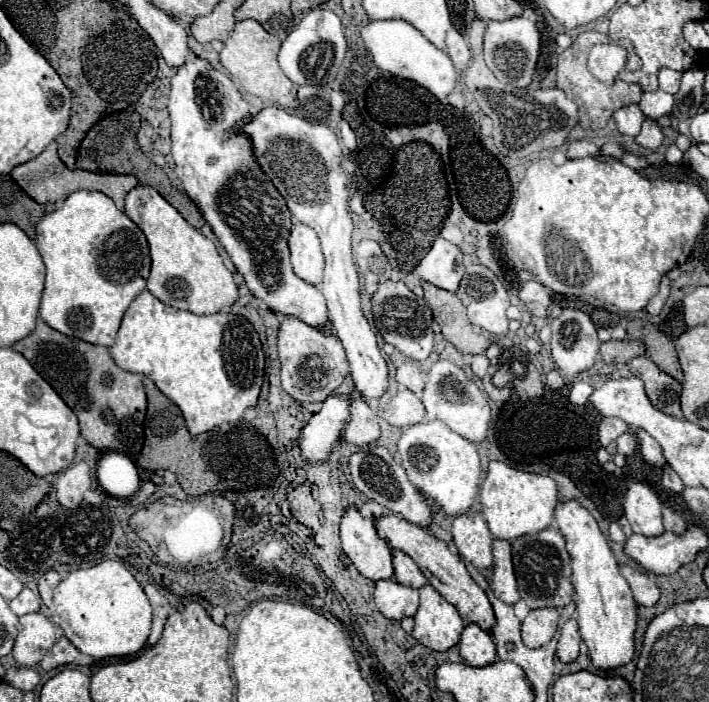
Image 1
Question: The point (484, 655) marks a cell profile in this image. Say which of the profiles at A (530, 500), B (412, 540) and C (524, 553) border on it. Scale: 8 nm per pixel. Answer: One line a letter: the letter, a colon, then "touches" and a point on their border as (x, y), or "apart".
A: apart
B: touches (478, 627)
C: apart

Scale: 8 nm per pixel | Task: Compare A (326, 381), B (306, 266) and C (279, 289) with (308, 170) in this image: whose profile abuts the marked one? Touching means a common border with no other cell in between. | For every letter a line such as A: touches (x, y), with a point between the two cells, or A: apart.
A: touches (344, 350)
B: touches (318, 239)
C: touches (257, 163)

